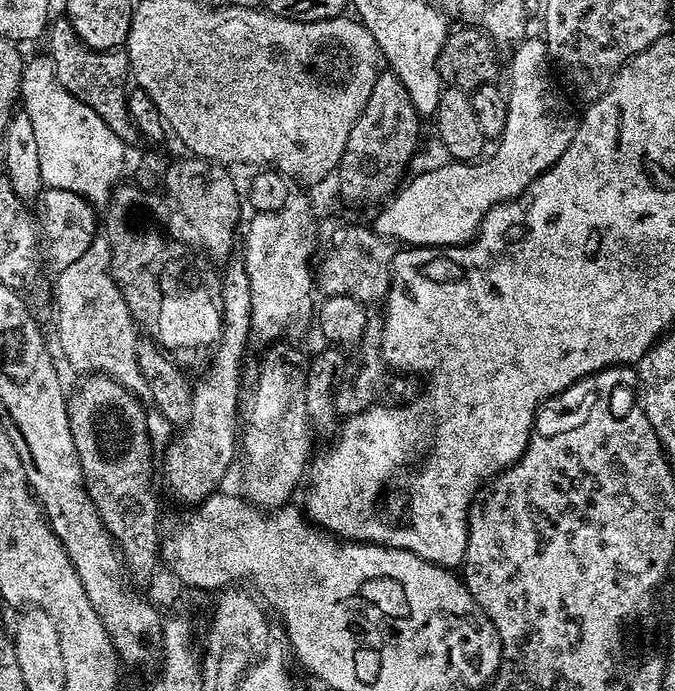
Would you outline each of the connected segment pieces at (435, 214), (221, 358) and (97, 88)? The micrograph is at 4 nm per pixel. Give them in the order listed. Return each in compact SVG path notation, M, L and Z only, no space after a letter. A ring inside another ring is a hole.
M525 38L515 45L514 51L512 65L506 68L506 72L512 75L506 85L508 117L504 135L495 145L496 153L483 162L472 162L467 166L448 163L441 168L432 168L412 181L409 179L379 209L381 212L374 223L378 235L396 242L405 240L405 245L422 248L467 244L492 207L522 194L534 178L541 176L558 162L558 158L562 158L562 154L566 154L566 146L570 146L574 138L578 120L575 115L572 117L559 86L548 73L547 44L540 38Z
M231 257L221 273L221 300L223 320L218 339L213 343L212 361L208 369L200 376L200 381L190 388L188 406L188 423L179 429L180 444L172 444L164 452L164 480L168 488L187 506L195 506L212 495L221 487L224 475L236 456L236 402L240 396L240 362L243 360L244 348L251 337L250 282L243 257Z
M67 18L60 20L53 19L46 33L48 40L47 55L51 56L54 62L54 70L58 82L74 98L86 102L119 140L131 142L138 136L136 125L129 112L129 93L124 93L124 87L130 84L130 69L128 67L128 53L124 50L113 50L100 52L96 48L87 48L78 38L74 26Z

